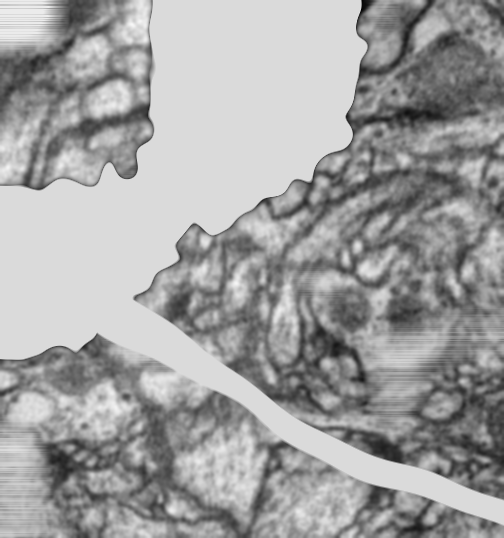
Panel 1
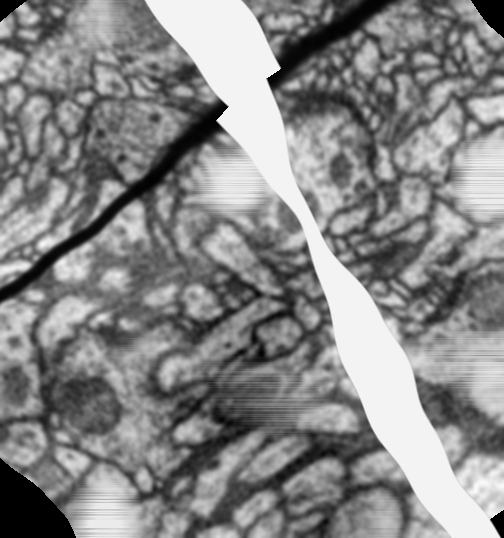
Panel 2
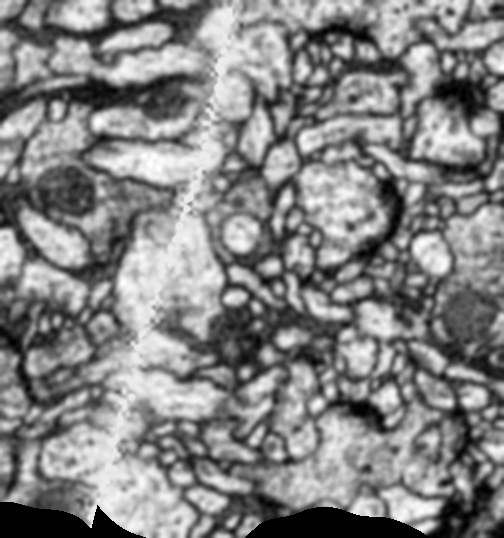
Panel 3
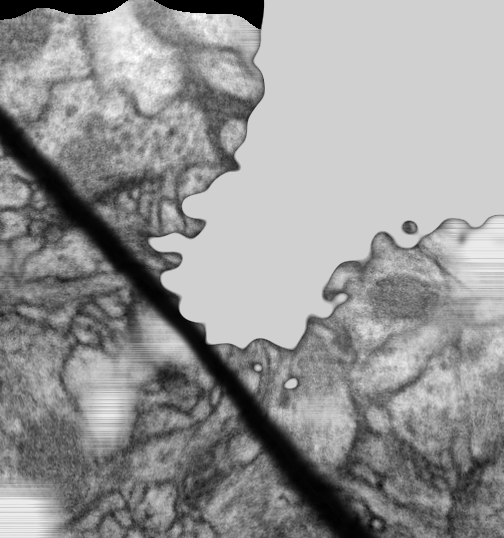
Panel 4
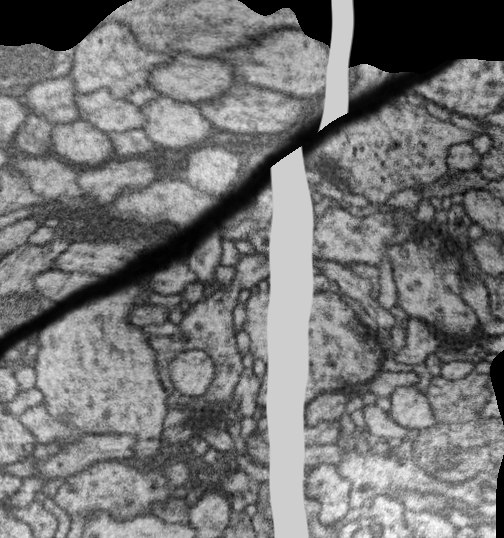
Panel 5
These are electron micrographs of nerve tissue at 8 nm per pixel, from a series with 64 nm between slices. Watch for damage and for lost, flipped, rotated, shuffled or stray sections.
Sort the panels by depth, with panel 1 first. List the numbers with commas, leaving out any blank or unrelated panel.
1, 2, 4, 3, 5

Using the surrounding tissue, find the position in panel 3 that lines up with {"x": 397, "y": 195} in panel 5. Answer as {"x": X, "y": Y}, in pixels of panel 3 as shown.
{"x": 419, "y": 49}

